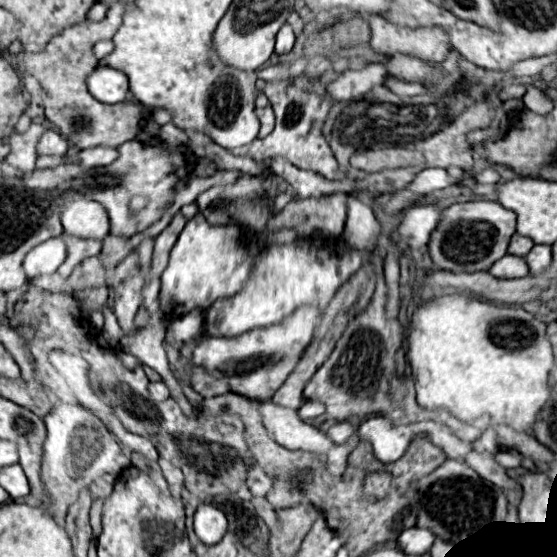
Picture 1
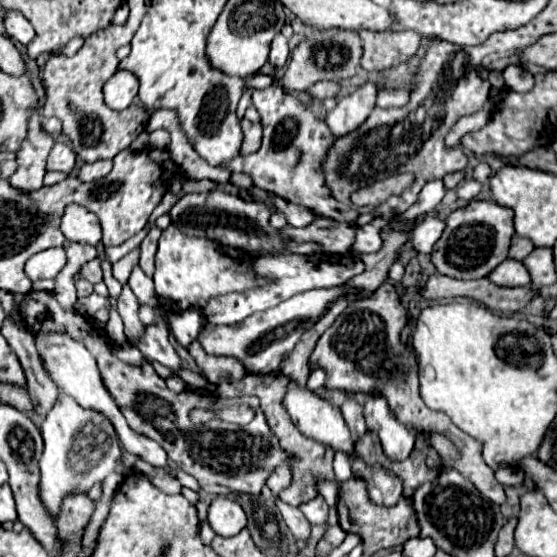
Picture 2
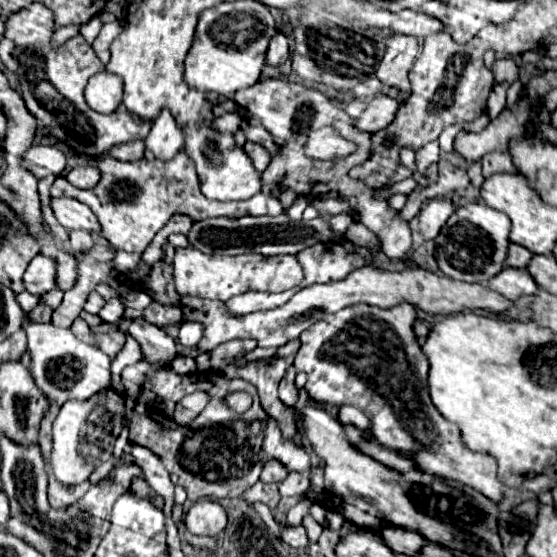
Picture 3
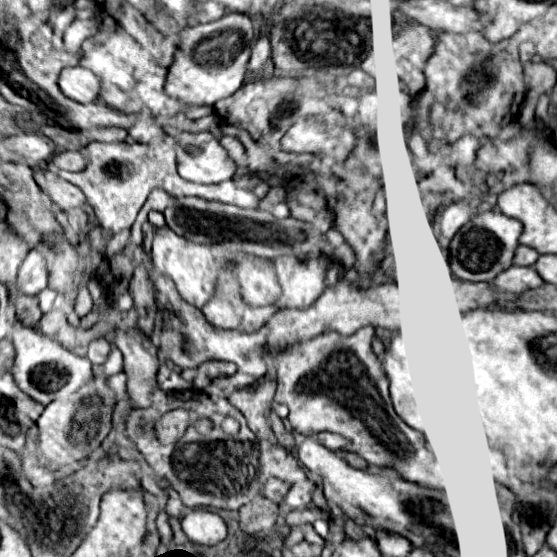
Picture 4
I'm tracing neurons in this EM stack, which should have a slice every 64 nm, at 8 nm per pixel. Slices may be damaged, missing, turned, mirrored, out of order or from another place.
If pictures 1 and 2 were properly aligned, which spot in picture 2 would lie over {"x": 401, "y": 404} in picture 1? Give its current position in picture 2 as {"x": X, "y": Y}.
{"x": 404, "y": 389}

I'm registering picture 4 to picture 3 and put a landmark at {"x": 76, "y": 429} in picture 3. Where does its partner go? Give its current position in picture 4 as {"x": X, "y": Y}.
{"x": 61, "y": 426}

